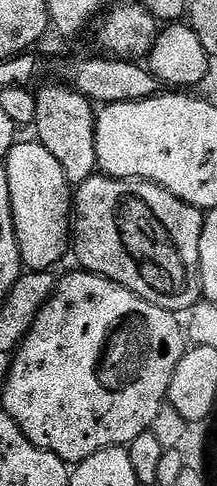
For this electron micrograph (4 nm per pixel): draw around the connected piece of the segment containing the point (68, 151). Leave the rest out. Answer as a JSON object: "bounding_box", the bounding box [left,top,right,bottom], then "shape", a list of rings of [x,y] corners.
{"bounding_box":[33,85,99,185],"shape":[[[61,85],[62,87],[46,87],[43,91],[37,92],[38,100],[36,101],[36,117],[33,126],[38,127],[37,142],[44,145],[44,149],[48,149],[48,153],[52,153],[52,157],[56,157],[56,161],[60,161],[60,165],[66,174],[66,180],[72,185],[77,185],[88,181],[99,170],[98,158],[96,157],[96,118],[95,104],[89,99],[75,91],[69,85]]]}

